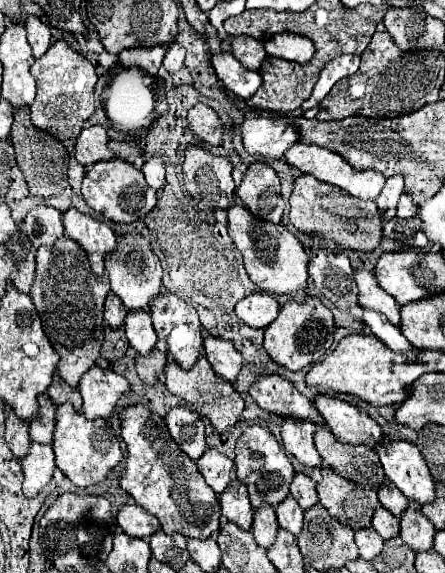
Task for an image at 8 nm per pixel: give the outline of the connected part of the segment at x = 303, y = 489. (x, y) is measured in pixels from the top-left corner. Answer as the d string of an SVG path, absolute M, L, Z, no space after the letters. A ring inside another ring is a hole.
M296 473L294 481L290 483L290 495L298 501L298 505L308 511L310 507L314 507L318 503L316 497L316 485L310 477L306 477L304 473Z

